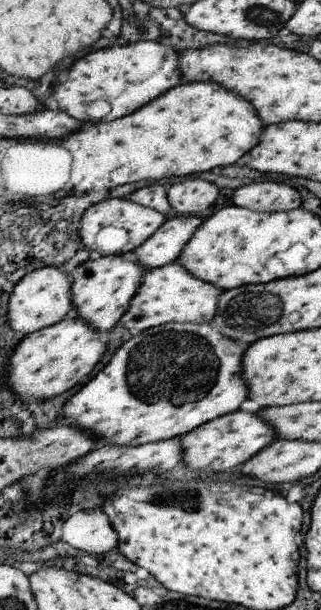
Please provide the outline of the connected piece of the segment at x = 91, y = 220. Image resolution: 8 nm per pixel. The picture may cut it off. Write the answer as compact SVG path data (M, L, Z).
M109 198L84 211L80 237L89 250L96 251L102 256L130 256L133 250L141 246L164 225L167 218L162 215L162 212L143 206L129 198Z

